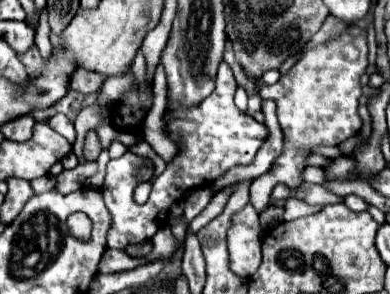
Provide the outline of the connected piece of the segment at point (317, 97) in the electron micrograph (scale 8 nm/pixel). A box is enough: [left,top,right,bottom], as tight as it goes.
[250,25,368,213]

